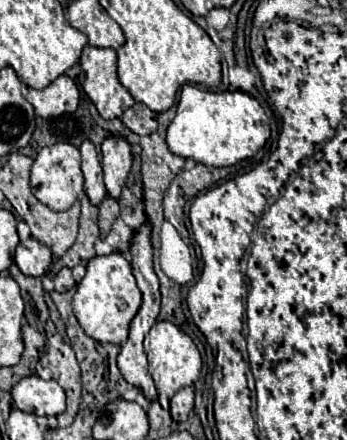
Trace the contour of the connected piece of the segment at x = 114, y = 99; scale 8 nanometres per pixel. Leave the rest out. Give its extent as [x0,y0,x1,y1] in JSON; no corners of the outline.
[80,46,134,120]

